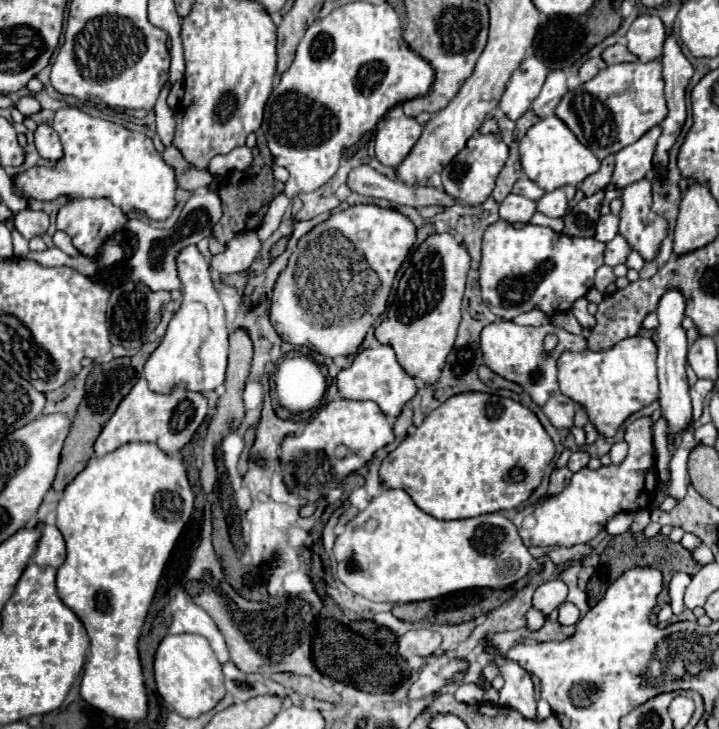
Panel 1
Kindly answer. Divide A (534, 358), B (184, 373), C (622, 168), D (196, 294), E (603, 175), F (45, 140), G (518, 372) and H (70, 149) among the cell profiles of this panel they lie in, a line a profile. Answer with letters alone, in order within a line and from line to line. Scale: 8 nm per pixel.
A G
B D
C
E
F
H

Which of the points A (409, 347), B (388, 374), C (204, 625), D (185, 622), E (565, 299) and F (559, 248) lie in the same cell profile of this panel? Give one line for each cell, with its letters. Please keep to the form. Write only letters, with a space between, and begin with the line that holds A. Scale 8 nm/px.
A
B
C D
E F

